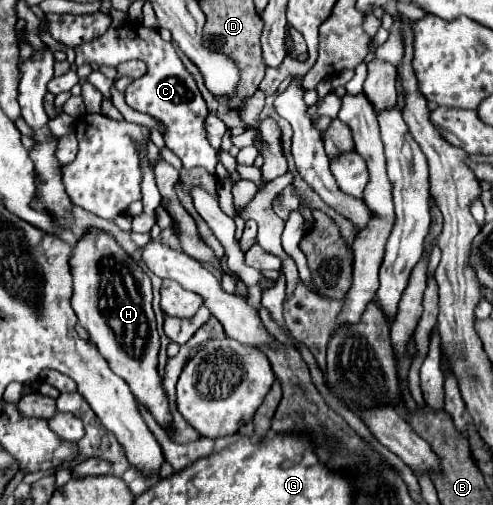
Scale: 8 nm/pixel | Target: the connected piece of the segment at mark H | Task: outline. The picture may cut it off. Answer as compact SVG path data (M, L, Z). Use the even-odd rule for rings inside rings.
M88 227L74 245L70 271L74 279L72 307L78 315L78 323L90 333L90 339L108 361L110 369L128 383L134 397L152 411L162 427L168 427L172 417L156 371L160 337L152 311L152 285L148 275L110 233L98 227Z

